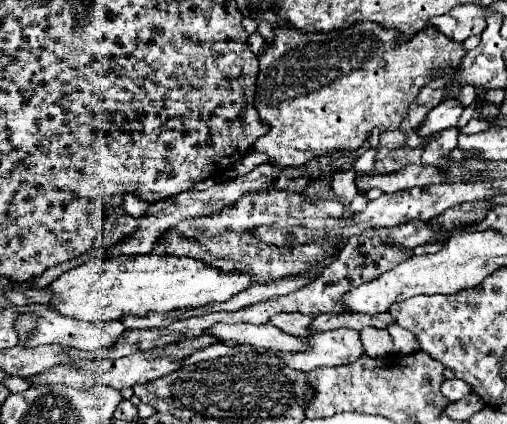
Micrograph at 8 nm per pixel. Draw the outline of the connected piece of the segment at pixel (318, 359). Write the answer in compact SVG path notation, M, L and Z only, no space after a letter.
M338 328L338 330L332 330L332 332L314 334L314 336L308 338L308 344L310 344L310 350L306 350L306 352L298 352L294 356L282 356L282 354L278 354L278 356L282 360L286 360L286 364L290 368L310 372L310 370L314 370L318 366L342 366L342 364L350 364L350 362L358 360L364 354L360 332L358 330L350 330L350 328Z

